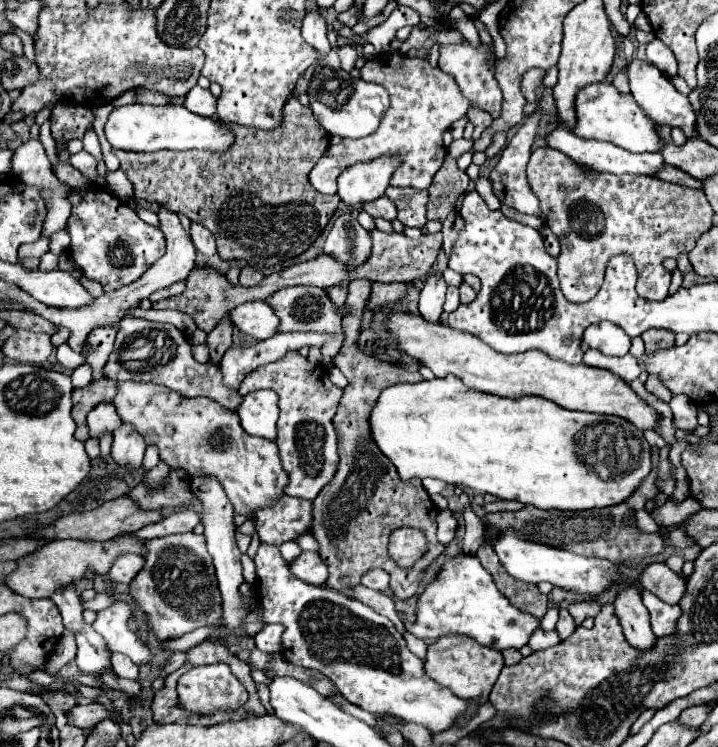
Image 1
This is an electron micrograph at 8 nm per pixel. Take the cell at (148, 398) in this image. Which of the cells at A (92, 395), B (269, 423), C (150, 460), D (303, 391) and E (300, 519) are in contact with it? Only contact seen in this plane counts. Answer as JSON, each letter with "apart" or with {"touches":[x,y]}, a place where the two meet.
{"A":{"touches":[117,391]},"B":{"touches":[249,433]},"C":{"touches":[157,450]},"D":{"touches":[282,466]},"E":{"touches":[270,506]}}

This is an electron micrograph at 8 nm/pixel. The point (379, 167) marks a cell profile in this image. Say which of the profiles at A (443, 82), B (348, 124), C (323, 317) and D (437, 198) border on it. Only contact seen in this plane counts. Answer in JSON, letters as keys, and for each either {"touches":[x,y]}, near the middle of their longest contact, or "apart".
{"A":{"touches":[369,161]},"B":"apart","C":"apart","D":"apart"}

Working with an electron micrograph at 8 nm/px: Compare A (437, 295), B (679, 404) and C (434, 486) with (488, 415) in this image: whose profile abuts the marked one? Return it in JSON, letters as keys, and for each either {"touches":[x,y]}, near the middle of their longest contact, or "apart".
{"A":"apart","B":"apart","C":{"touches":[436,478]}}

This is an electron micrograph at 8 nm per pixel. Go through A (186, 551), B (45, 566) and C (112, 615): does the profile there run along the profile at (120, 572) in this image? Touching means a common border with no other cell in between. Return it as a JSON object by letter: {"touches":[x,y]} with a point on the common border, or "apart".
{"A":{"touches":[140,570]},"B":{"touches":[123,553]},"C":"apart"}

